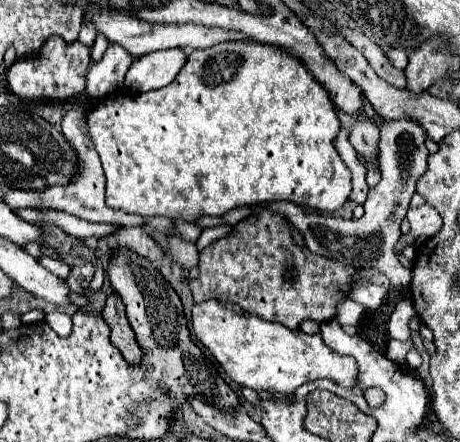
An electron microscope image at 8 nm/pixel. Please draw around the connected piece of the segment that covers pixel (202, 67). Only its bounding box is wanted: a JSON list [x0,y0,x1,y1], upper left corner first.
[88,41,352,221]

